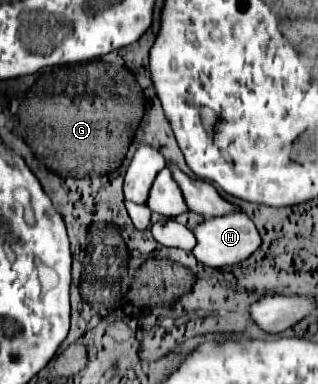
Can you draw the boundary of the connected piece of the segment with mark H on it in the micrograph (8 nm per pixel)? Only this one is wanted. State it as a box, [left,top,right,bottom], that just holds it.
[191,211,261,267]

